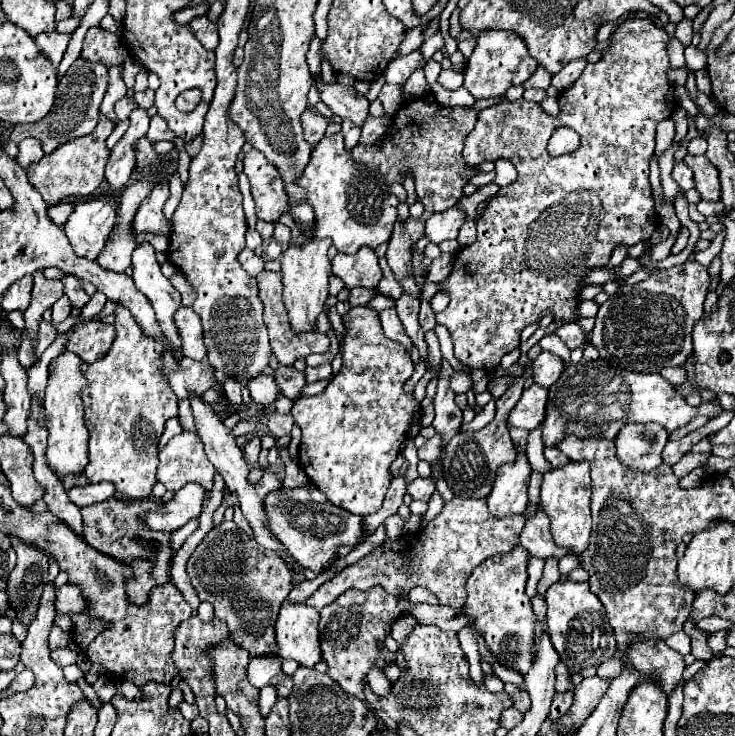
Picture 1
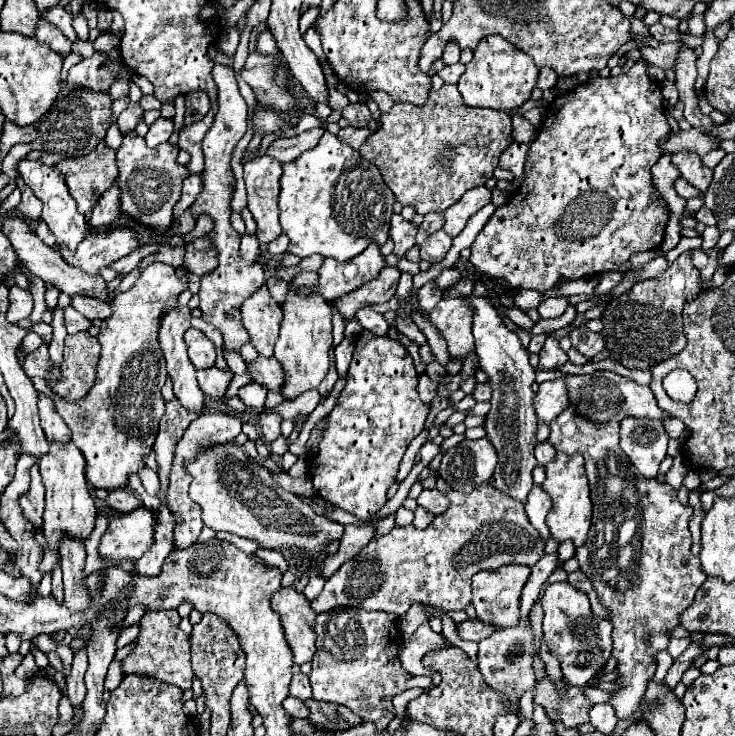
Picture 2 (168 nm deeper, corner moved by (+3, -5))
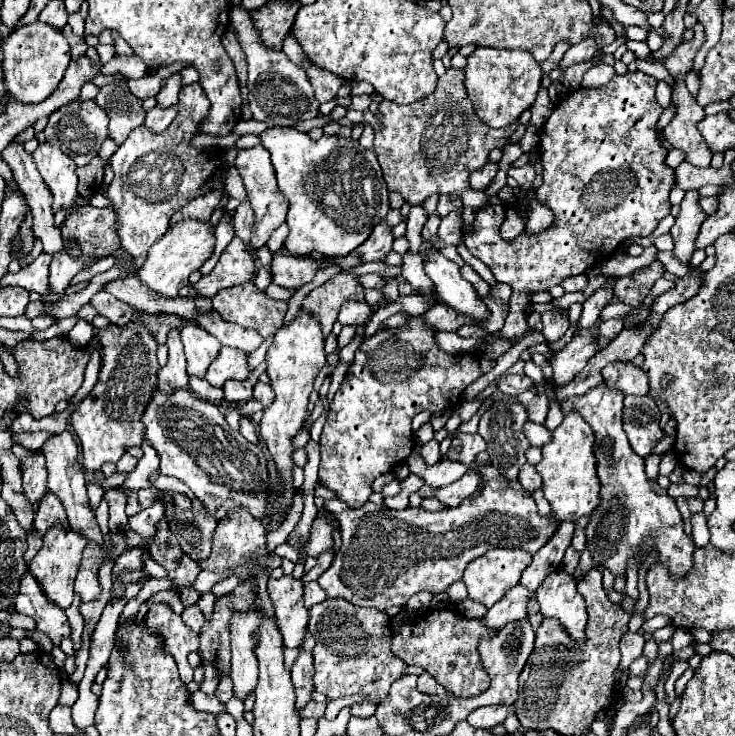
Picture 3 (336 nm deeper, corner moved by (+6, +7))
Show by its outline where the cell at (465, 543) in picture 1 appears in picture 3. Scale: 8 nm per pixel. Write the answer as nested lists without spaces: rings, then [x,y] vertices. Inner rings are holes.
[[[474,464],[472,466],[478,476],[482,476],[482,488],[470,496],[470,500],[462,500],[456,508],[444,508],[440,512],[426,512],[422,508],[406,508],[406,510],[390,510],[386,506],[376,506],[366,502],[362,508],[348,508],[340,498],[324,500],[324,508],[332,512],[342,530],[342,546],[332,562],[332,566],[318,578],[318,584],[326,592],[328,598],[344,598],[356,606],[386,610],[392,606],[404,606],[414,594],[428,590],[432,594],[446,592],[454,582],[462,580],[464,568],[474,558],[486,554],[490,548],[520,548],[530,554],[538,552],[548,538],[558,528],[558,520],[552,522],[538,514],[538,508],[532,496],[522,488],[518,480],[504,478],[490,464]]]

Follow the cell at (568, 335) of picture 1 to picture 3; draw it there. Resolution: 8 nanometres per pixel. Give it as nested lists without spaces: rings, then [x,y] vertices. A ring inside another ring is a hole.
[[[606,320],[606,322],[600,322],[600,326],[598,326],[598,336],[604,336],[604,338],[612,340],[622,328],[624,328],[622,320]]]

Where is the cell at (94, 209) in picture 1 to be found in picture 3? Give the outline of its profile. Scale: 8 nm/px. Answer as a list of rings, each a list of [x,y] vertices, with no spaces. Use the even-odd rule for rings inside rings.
[[[46,142],[32,152],[32,160],[52,194],[52,212],[58,212],[62,208],[70,212],[76,206],[78,198],[74,160]]]

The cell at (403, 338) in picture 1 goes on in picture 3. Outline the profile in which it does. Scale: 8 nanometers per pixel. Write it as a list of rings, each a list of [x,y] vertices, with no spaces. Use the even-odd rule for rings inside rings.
[[[346,302],[338,314],[342,324],[366,324],[372,318],[370,306],[366,302]]]

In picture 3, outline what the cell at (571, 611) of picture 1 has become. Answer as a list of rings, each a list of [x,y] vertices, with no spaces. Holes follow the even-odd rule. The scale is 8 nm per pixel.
[[[558,570],[546,576],[536,590],[536,598],[540,612],[546,618],[556,618],[572,640],[586,640],[586,604],[570,574]]]

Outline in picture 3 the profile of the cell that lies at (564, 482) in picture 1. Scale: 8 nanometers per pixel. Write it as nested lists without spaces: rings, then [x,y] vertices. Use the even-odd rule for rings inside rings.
[[[576,412],[568,414],[552,432],[552,442],[542,448],[542,462],[536,466],[542,476],[542,490],[550,502],[552,514],[558,520],[578,520],[588,516],[600,502],[600,482],[596,476],[596,462],[592,454],[594,432]]]

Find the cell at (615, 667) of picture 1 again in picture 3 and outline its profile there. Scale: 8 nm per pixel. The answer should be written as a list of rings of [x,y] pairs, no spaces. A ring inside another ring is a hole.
[[[640,656],[640,658],[636,658],[636,660],[630,664],[628,674],[630,674],[630,676],[640,676],[640,678],[644,678],[646,670],[648,670],[648,662],[646,662],[644,656]]]

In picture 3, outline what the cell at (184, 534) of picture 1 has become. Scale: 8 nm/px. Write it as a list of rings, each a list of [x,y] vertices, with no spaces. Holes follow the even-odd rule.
[[[94,483],[87,484],[87,493],[89,497],[89,504],[93,510],[96,510],[103,498],[103,488]]]

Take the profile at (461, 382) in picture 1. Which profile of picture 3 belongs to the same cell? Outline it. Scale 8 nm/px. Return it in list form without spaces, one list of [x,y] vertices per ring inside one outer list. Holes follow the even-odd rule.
[[[502,374],[498,380],[496,380],[496,386],[500,392],[504,394],[510,394],[510,396],[518,396],[522,394],[526,388],[534,386],[534,382],[528,378],[528,376],[512,376],[512,374]]]

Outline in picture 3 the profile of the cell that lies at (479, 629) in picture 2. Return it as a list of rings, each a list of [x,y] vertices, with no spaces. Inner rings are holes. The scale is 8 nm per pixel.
[[[516,584],[514,588],[510,588],[510,592],[506,592],[506,596],[496,602],[484,618],[480,618],[488,628],[502,628],[506,626],[508,622],[512,620],[520,620],[522,616],[528,616],[528,610],[526,610],[526,600],[534,596],[534,592],[522,588],[520,584]]]

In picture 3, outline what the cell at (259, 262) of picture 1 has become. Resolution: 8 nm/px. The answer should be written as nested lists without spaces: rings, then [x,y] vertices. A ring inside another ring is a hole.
[[[242,202],[236,212],[234,212],[234,230],[238,232],[238,236],[248,244],[250,240],[250,232],[252,232],[252,222],[254,222],[254,212],[250,208],[248,202]]]

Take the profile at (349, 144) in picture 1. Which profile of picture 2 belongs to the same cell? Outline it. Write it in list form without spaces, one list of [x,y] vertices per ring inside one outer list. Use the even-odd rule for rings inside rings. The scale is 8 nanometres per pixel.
[[[359,102],[359,104],[349,104],[345,110],[343,110],[343,116],[349,120],[351,126],[355,128],[365,128],[371,120],[371,112],[367,108],[365,102]]]

